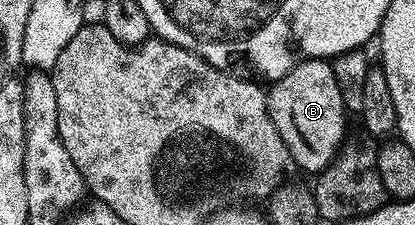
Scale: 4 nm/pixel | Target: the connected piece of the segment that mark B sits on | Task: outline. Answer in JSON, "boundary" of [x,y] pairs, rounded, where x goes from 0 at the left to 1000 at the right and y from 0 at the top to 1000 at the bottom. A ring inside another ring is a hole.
{"boundary":[[[728,262],[704,307],[665,356],[643,404],[643,484],[682,644],[701,680],[708,729],[735,760],[771,769],[802,720],[834,631],[827,413],[807,360],[807,307],[788,262]]]}

